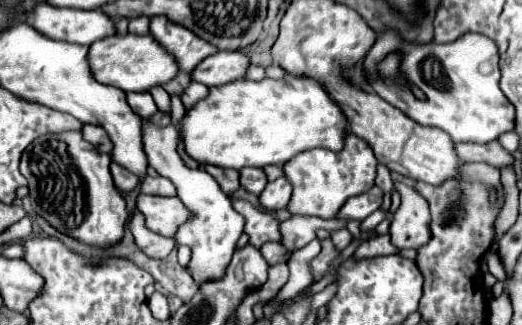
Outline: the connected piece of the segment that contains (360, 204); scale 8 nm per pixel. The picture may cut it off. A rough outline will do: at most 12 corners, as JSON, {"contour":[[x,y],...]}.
{"contour":[[382,189],[348,199],[338,217],[364,221],[382,205]]}

